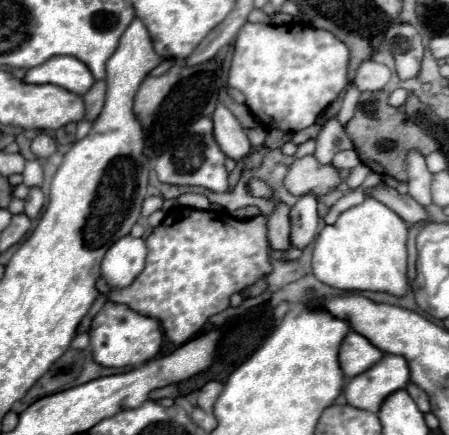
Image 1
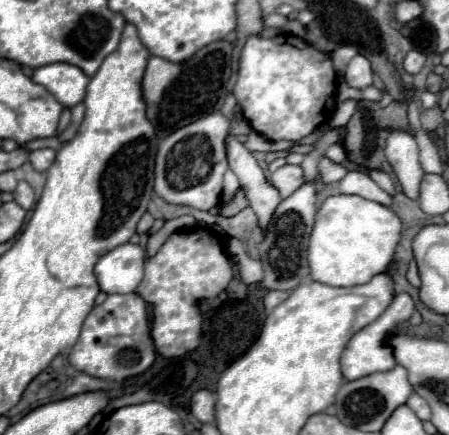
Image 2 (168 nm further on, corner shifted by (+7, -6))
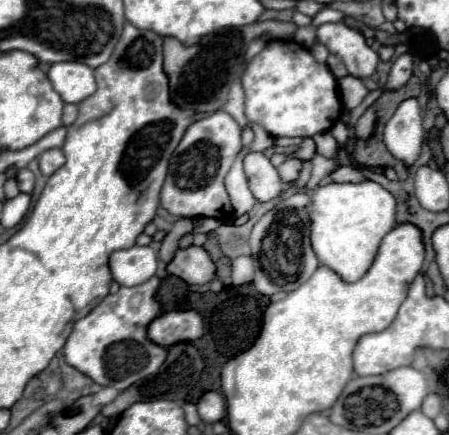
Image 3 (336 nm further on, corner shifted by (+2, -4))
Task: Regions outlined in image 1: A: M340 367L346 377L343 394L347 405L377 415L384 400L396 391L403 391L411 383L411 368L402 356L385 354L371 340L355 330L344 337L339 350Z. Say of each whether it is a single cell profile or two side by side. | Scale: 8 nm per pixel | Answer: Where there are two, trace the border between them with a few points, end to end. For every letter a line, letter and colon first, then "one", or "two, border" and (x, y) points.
A: two, border (385, 354), (376, 363), (346, 380)

